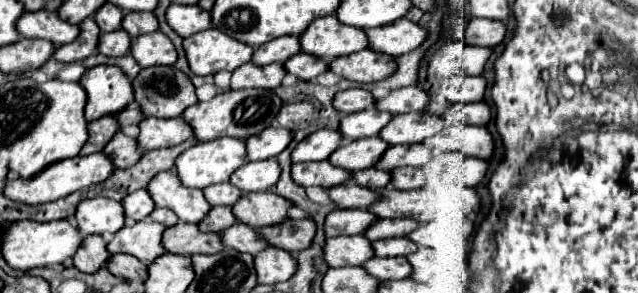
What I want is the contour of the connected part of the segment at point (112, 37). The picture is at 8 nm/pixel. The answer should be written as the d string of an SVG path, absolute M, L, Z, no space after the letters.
M125 30L109 32L101 36L99 52L105 56L125 56L131 50L131 38Z

